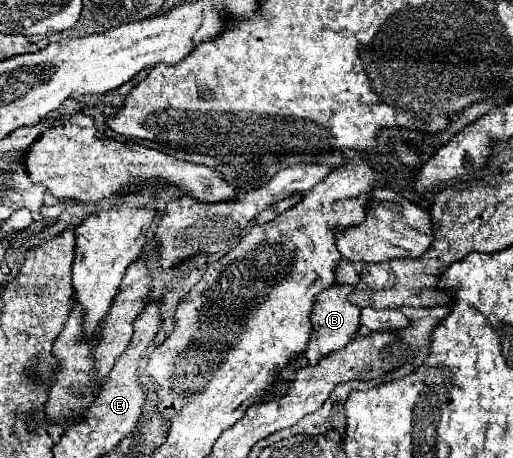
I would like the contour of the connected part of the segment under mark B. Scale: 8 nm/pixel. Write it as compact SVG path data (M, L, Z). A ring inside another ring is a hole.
M332 285L316 297L316 305L312 311L312 329L314 331L312 331L308 347L306 347L308 365L316 365L316 363L320 363L320 359L324 355L346 347L352 341L352 337L358 333L358 329L360 329L360 307L352 305L348 301L350 293L352 293L350 285Z

